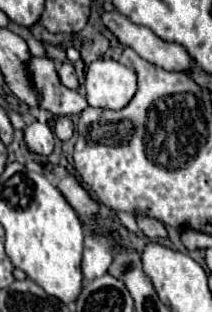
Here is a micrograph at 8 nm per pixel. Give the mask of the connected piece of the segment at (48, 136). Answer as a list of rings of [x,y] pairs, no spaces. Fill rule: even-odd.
[[[33,122],[23,132],[25,132],[25,142],[27,142],[31,152],[41,154],[41,156],[49,156],[53,152],[55,138],[53,138],[53,132],[47,124]]]

